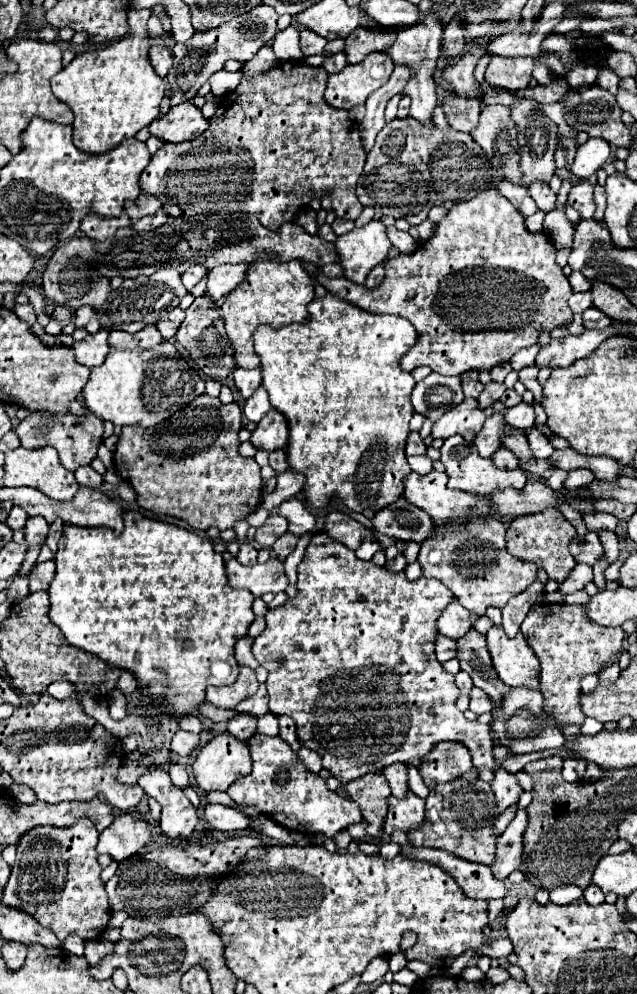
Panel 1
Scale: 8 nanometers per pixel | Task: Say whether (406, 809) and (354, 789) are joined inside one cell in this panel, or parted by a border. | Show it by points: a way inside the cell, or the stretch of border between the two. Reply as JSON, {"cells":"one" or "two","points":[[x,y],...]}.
{"cells":"two","points":[[383,833],[383,827],[386,821],[388,811],[388,800],[391,795]]}

